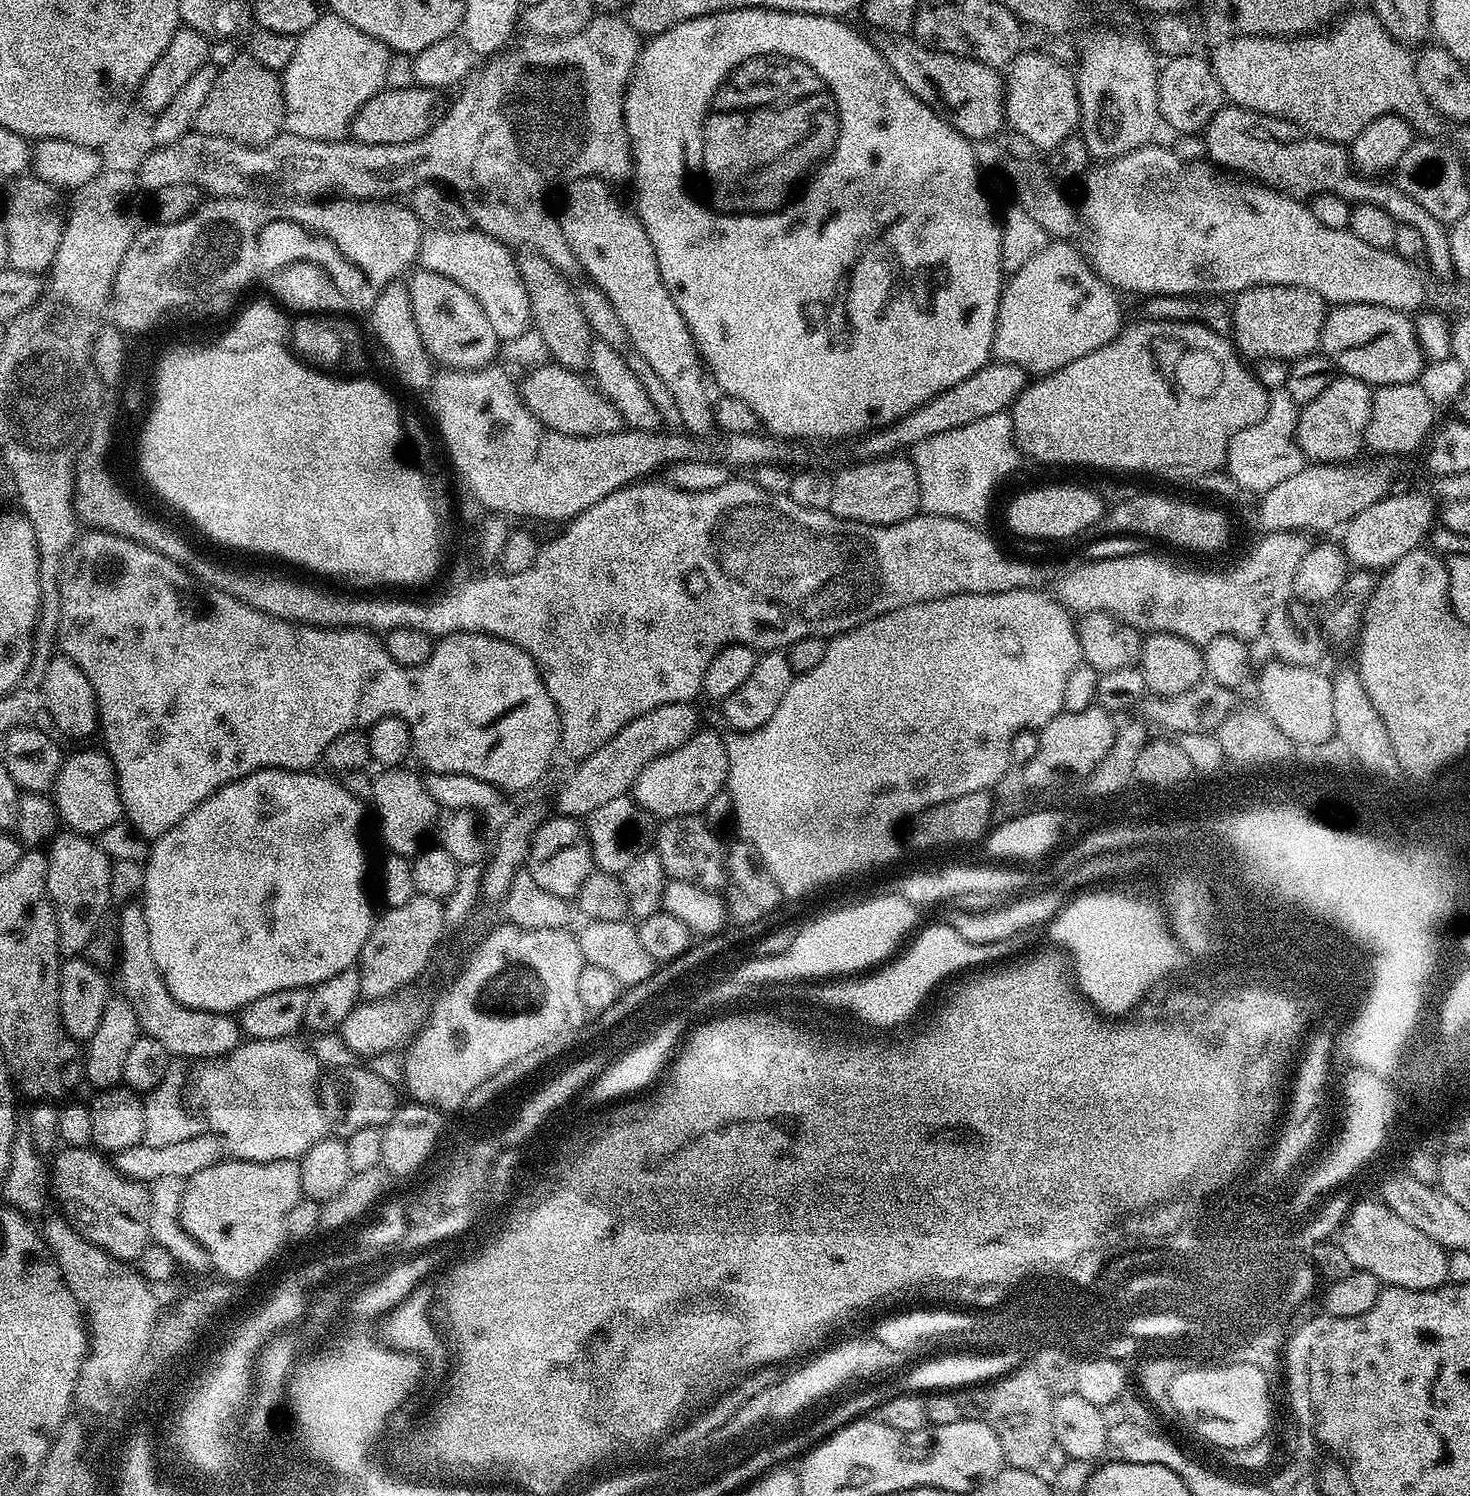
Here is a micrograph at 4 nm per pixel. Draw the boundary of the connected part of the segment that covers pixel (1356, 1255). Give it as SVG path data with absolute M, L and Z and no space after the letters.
M1379 1199L1372 1205L1350 1208L1338 1232L1338 1245L1355 1271L1369 1272L1381 1285L1390 1288L1428 1292L1448 1280L1446 1249L1422 1234L1422 1230L1414 1230L1410 1222L1402 1222L1402 1218Z

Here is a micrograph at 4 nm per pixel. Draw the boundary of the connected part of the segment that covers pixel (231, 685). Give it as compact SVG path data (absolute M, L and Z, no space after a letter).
M88 530L88 531L85 531L85 533L86 533L86 534L85 534L85 536L84 536L84 533L83 533L83 534L80 534L80 535L77 535L77 537L76 537L76 543L75 543L75 544L73 544L73 545L72 545L72 548L71 548L71 549L70 549L70 551L69 551L69 552L68 552L68 556L67 556L67 558L65 558L65 559L64 559L64 571L63 571L63 572L61 572L61 574L60 574L60 621L59 621L59 622L58 622L58 630L57 630L57 631L56 631L56 639L57 639L57 641L58 641L58 648L59 648L59 651L60 651L60 652L61 652L61 653L63 653L63 655L66 655L66 656L68 656L68 657L69 657L69 658L70 658L70 659L72 659L72 660L73 660L73 662L74 662L74 663L76 663L76 664L77 664L77 666L78 666L78 667L80 667L80 668L81 668L81 670L82 670L82 672L83 672L83 673L84 673L84 674L86 674L86 678L88 678L88 679L89 679L89 682L90 682L90 686L92 686L92 687L93 687L93 692L94 692L94 698L95 698L95 699L96 699L96 702L97 702L97 714L98 714L98 716L99 716L99 727L100 727L100 728L101 728L101 729L102 729L102 732L103 732L103 730L104 730L104 744L105 744L105 745L104 745L104 744L103 744L103 747L104 747L104 748L105 748L105 749L106 749L106 751L107 751L107 754L108 754L108 757L110 757L110 758L111 758L111 759L112 759L112 765L113 765L113 766L114 766L114 770L115 770L115 771L116 771L116 781L117 781L117 782L118 782L118 790L119 790L119 791L120 791L120 803L121 803L121 805L122 805L122 812L123 812L123 815L124 815L124 816L125 816L125 817L126 817L126 820L127 820L127 823L128 823L128 824L129 824L129 825L130 825L130 827L131 827L131 829L132 829L132 831L134 831L134 832L137 832L137 833L138 833L138 834L139 834L139 835L140 835L140 836L143 836L143 837L144 837L144 839L145 839L145 840L147 840L147 841L149 841L149 842L154 842L154 841L155 841L155 840L156 840L156 839L157 839L157 838L159 838L159 837L160 837L160 836L161 836L161 834L162 834L162 833L163 833L163 832L165 832L165 831L166 831L166 830L170 830L170 829L171 829L171 828L173 828L173 826L174 826L174 825L175 825L175 824L177 824L177 823L178 823L178 822L182 822L182 818L186 818L186 814L190 814L190 810L194 810L194 806L198 806L198 805L199 805L199 804L200 804L200 803L201 803L201 802L202 802L202 801L204 801L204 800L205 800L205 799L206 799L206 798L210 798L210 794L214 794L214 793L215 793L215 792L217 792L217 790L219 790L219 789L220 789L220 788L221 788L221 787L222 787L222 786L226 786L226 785L227 785L227 784L229 784L229 783L230 783L230 782L234 782L234 781L235 781L235 780L241 780L241 779L242 779L242 777L244 777L244 776L249 776L249 775L250 775L250 774L254 774L254 773L255 773L255 772L257 772L257 770L259 770L259 769L260 769L260 768L285 768L285 769L286 769L286 770L287 770L287 771L288 771L288 772L307 772L307 771L309 771L309 770L312 770L312 769L315 769L315 768L316 768L316 767L317 767L317 766L316 766L316 765L315 765L315 764L317 764L317 765L319 765L319 764L320 764L320 763L321 763L321 760L322 760L322 757L323 757L323 755L324 755L324 751L325 751L325 750L326 750L326 746L330 746L330 742L334 742L334 738L338 738L338 734L346 734L346 733L347 733L347 732L354 732L354 731L357 731L357 730L367 730L367 729L369 729L369 728L371 728L371 727L372 727L372 725L374 725L374 724L377 724L377 723L378 723L378 721L380 721L380 720L381 720L381 718L382 718L382 717L384 717L384 716L397 716L397 717L398 717L398 718L402 718L402 719L403 719L403 720L404 720L404 721L405 721L405 722L406 722L406 726L407 726L407 727L408 727L408 729L409 729L409 730L410 730L410 734L411 734L411 735L412 735L412 746L413 746L413 749L414 749L414 756L415 756L415 759L417 759L417 758L418 758L418 759L420 759L420 760L421 760L421 762L422 762L422 763L424 763L424 764L425 764L425 766L426 766L426 767L425 767L425 769L427 769L427 771L428 771L428 772L441 772L441 773L442 773L442 774L470 774L470 778L478 778L478 779L479 779L479 780L481 780L481 781L482 781L482 782L488 782L488 783L490 783L490 784L493 784L493 785L494 785L494 786L495 786L495 787L496 787L496 788L499 788L499 789L500 789L500 791L501 791L501 793L504 793L504 794L508 794L508 792L524 792L524 791L526 791L526 790L527 790L527 788L532 788L532 787L534 787L534 786L535 786L535 784L536 784L536 783L538 783L538 782L539 782L539 780L540 780L540 779L542 779L542 778L543 778L543 776L544 776L544 775L546 775L546 774L547 774L547 772L548 772L548 767L550 767L550 766L551 766L551 764L552 764L552 759L554 759L554 758L555 758L555 756L556 756L556 752L557 752L557 756L558 756L558 749L559 749L559 748L560 748L560 715L559 715L559 714L558 714L558 710L557 710L557 709L556 709L556 703L555 703L555 702L554 702L554 698L550 698L550 694L549 694L549 693L548 693L548 691L547 691L547 690L546 690L546 686L545 686L545 685L544 685L544 680L543 680L543 678L541 678L541 676L540 676L540 669L539 669L539 668L537 668L537 667L536 667L536 664L535 664L535 663L534 663L534 662L533 662L533 660L532 660L532 659L531 659L531 658L530 658L530 654L526 654L526 653L525 653L525 652L524 652L524 651L522 651L522 650L521 650L521 649L520 649L520 648L519 648L519 647L518 647L518 646L514 646L514 645L513 645L513 644L511 644L511 643L510 643L510 642L506 642L506 641L505 641L505 640L499 640L499 639L498 639L498 638L494 638L494 637L493 637L493 636L487 636L487 635L486 635L486 634L482 634L482 633L481 633L481 632L455 632L455 634L454 634L454 635L452 635L452 636L445 636L445 637L443 637L443 639L441 639L441 640L440 640L440 641L439 641L439 643L437 643L437 644L436 644L436 645L435 645L435 647L433 647L433 649L432 649L432 653L431 653L431 654L430 654L430 658L426 658L426 662L422 662L422 663L421 663L421 664L419 664L419 665L418 665L418 666L414 666L414 667L413 667L413 668L404 668L404 667L403 667L403 666L401 666L401 665L400 665L400 664L399 664L399 663L398 663L398 662L394 662L394 658L390 658L390 654L389 654L389 653L388 653L388 652L387 652L387 650L385 650L385 649L384 649L384 641L383 641L383 639L381 639L381 637L380 637L380 636L379 636L379 635L376 635L376 634L373 634L373 633L371 633L371 632L366 632L366 631L364 631L364 629L363 629L363 628L317 628L317 627L316 627L316 625L315 625L315 624L294 624L294 623L292 623L292 621L290 621L290 620L276 620L276 619L274 619L274 617L272 617L272 616L268 616L268 615L267 615L267 614L265 614L265 612L259 612L259 611L258 611L258 610L254 610L254 609L253 609L253 608L251 608L251 606L249 606L249 604L244 604L244 603L243 603L243 602L241 602L241 600L236 600L236 599L234 599L234 597L232 597L232 596L226 596L226 595L223 595L223 594L212 594L212 595L216 595L216 596L212 596L212 597L210 597L210 598L209 598L209 600L208 600L208 612L200 612L200 613L198 613L198 614L197 614L197 616L195 616L195 614L194 614L194 613L192 613L192 612L191 612L191 610L190 610L190 609L188 609L188 608L187 608L187 606L186 606L186 605L184 605L184 604L180 604L180 592L179 592L179 590L178 590L178 589L176 589L176 584L175 584L175 582L174 582L174 581L172 581L172 579L174 579L174 578L175 578L175 576L176 576L176 572L178 572L178 568L177 568L177 565L175 565L175 564L173 564L173 563L172 563L172 561L171 561L171 560L167 560L167 559L166 559L166 558L165 558L165 557L164 557L164 556L163 556L163 555L162 555L162 554L158 554L158 553L157 553L157 552L155 552L155 551L154 551L154 549L153 549L153 548L147 548L147 546L146 546L146 545L144 545L144 544L139 544L139 543L138 543L138 542L136 542L136 541L135 541L135 540L131 540L131 539L130 539L130 538L126 538L126 537L125 537L125 536L119 536L119 535L118 535L118 534L114 534L114 533L113 533L113 532L101 532L101 531L99 531L99 530Z

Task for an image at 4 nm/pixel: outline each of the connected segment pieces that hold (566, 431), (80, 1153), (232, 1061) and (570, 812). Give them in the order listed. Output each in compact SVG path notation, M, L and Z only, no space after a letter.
M545 362L529 371L523 381L519 381L520 399L546 427L561 432L563 436L605 436L621 431L622 421L616 407L601 394L591 383L583 379L581 373L572 372L555 362Z
M92 1146L61 1147L51 1157L50 1175L50 1192L64 1211L61 1212L63 1219L70 1221L82 1238L94 1242L94 1246L106 1250L114 1258L125 1262L139 1261L142 1250L146 1250L152 1238L147 1183L122 1175L105 1153Z
M289 1038L241 1042L229 1056L201 1063L197 1067L200 1069L190 1076L191 1099L193 1096L197 1106L204 1111L202 1120L207 1131L220 1137L223 1151L231 1159L263 1164L275 1160L299 1161L310 1146L329 1135L330 1125L320 1104L322 1065L315 1051L298 1041Z
M695 703L663 704L622 726L606 746L594 750L586 759L575 765L576 769L568 776L568 781L560 788L556 796L555 811L561 816L587 818L598 806L606 806L606 802L619 796L627 796L635 789L638 774L654 762L654 758L662 758L662 754L670 754L670 750L678 750L678 746L701 731L700 716L696 713Z

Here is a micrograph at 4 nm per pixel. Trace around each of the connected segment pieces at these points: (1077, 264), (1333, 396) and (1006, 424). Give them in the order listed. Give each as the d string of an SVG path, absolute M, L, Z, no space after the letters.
M1048 242L1044 249L1028 262L1020 270L1009 275L1000 293L1000 305L998 306L998 318L996 319L996 333L992 343L993 357L1002 364L1017 364L1029 374L1047 374L1057 372L1062 366L1074 362L1074 358L1082 358L1082 354L1090 354L1090 350L1098 350L1106 346L1114 337L1120 333L1122 321L1120 321L1120 304L1116 301L1117 293L1102 277L1096 275L1095 271L1071 248L1068 242Z
M1341 375L1333 384L1326 386L1314 402L1303 405L1297 418L1295 444L1305 457L1316 464L1352 462L1364 448L1364 431L1370 418L1373 389L1353 376Z
M999 412L924 439L916 444L910 459L918 474L923 513L978 524L988 512L994 490L1017 468L1022 454L1013 434L1011 413Z

